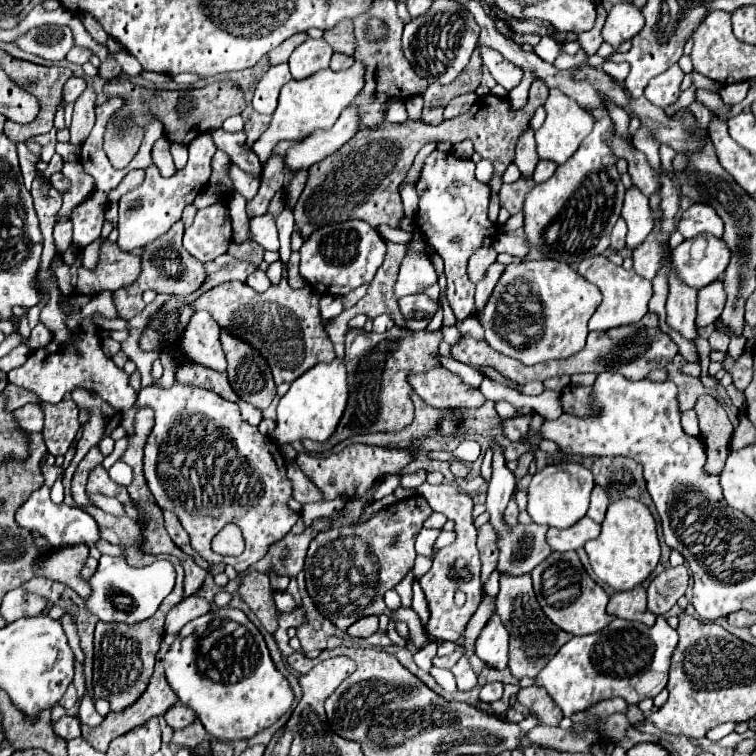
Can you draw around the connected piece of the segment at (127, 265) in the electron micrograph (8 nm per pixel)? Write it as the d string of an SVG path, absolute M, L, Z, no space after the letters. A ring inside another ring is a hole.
M103 239L95 269L85 269L83 265L79 265L75 289L83 295L93 295L103 289L117 291L125 285L133 285L133 281L137 281L139 275L141 275L141 253L139 255L121 253L115 243Z

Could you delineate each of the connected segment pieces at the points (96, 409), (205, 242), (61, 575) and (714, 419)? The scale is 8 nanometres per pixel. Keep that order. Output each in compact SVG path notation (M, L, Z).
M75 389L71 392L71 399L77 403L79 408L85 409L89 415L87 415L87 421L83 425L83 433L81 433L81 439L77 443L73 461L63 471L63 475L73 475L75 467L85 457L85 453L93 445L99 445L99 441L103 437L111 435L111 431L121 423L121 413L119 411L109 413L109 411L113 411L113 407L107 401L103 401L99 395L89 393L87 389Z
M225 199L199 209L195 221L183 235L183 247L201 263L227 253L231 245L231 219Z
M73 545L73 547L57 547L51 549L47 555L41 555L35 561L37 575L43 575L53 581L61 581L75 589L81 597L89 595L87 581L79 577L79 571L89 557L87 545Z
M701 395L695 405L695 411L699 417L701 439L707 451L705 471L719 473L727 461L727 455L731 453L729 443L733 437L733 425L723 405L711 395Z

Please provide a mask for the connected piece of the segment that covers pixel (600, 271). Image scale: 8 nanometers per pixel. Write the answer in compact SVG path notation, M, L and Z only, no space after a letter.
M597 255L597 257L585 257L585 261L579 263L577 271L591 281L593 285L599 287L603 301L597 307L597 311L593 313L593 317L589 319L589 329L591 331L607 331L613 327L621 327L621 325L631 325L643 319L643 315L647 313L647 303L653 295L653 287L651 281L645 281L643 277L637 277L637 273L631 269L623 269L613 265L607 257Z

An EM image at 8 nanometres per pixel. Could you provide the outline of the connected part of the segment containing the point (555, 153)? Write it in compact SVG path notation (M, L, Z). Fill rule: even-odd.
M553 89L549 93L549 99L545 101L545 111L547 111L547 119L545 119L543 127L535 133L537 153L539 153L539 159L549 159L549 161L555 161L557 165L561 165L579 149L581 141L593 129L595 117L557 89Z

